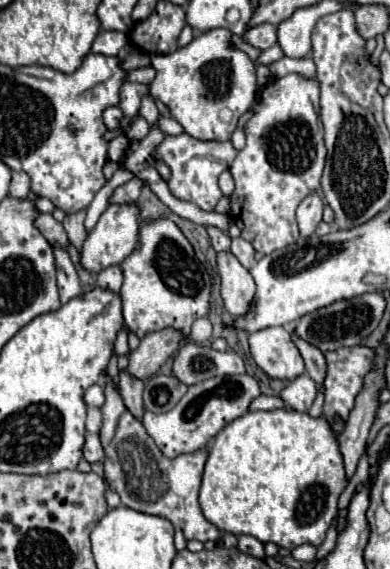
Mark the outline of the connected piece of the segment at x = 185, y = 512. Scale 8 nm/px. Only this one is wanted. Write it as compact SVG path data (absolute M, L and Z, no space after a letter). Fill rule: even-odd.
M102 371L102 381L104 381L106 403L100 409L102 411L100 441L106 453L104 479L108 483L108 489L120 495L124 507L148 515L166 517L174 527L182 529L186 541L190 539L198 539L202 543L218 541L222 535L220 529L202 515L198 505L198 491L200 491L208 449L202 447L196 453L182 453L174 459L164 457L162 451L156 447L154 439L146 433L142 421L138 421L126 409L112 377L106 371Z

